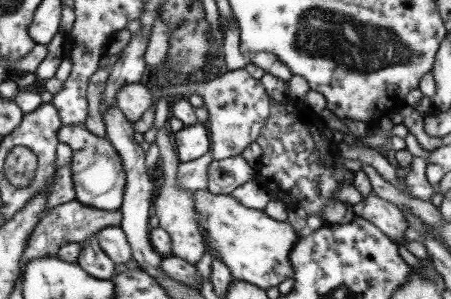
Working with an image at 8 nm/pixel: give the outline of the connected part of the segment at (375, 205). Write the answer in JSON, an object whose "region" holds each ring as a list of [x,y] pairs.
{"region":[[[370,192],[366,199],[360,201],[364,204],[362,212],[357,215],[353,212],[353,219],[360,216],[377,227],[392,243],[405,245],[404,231],[408,226],[403,213],[392,203],[382,200],[374,192]]]}

